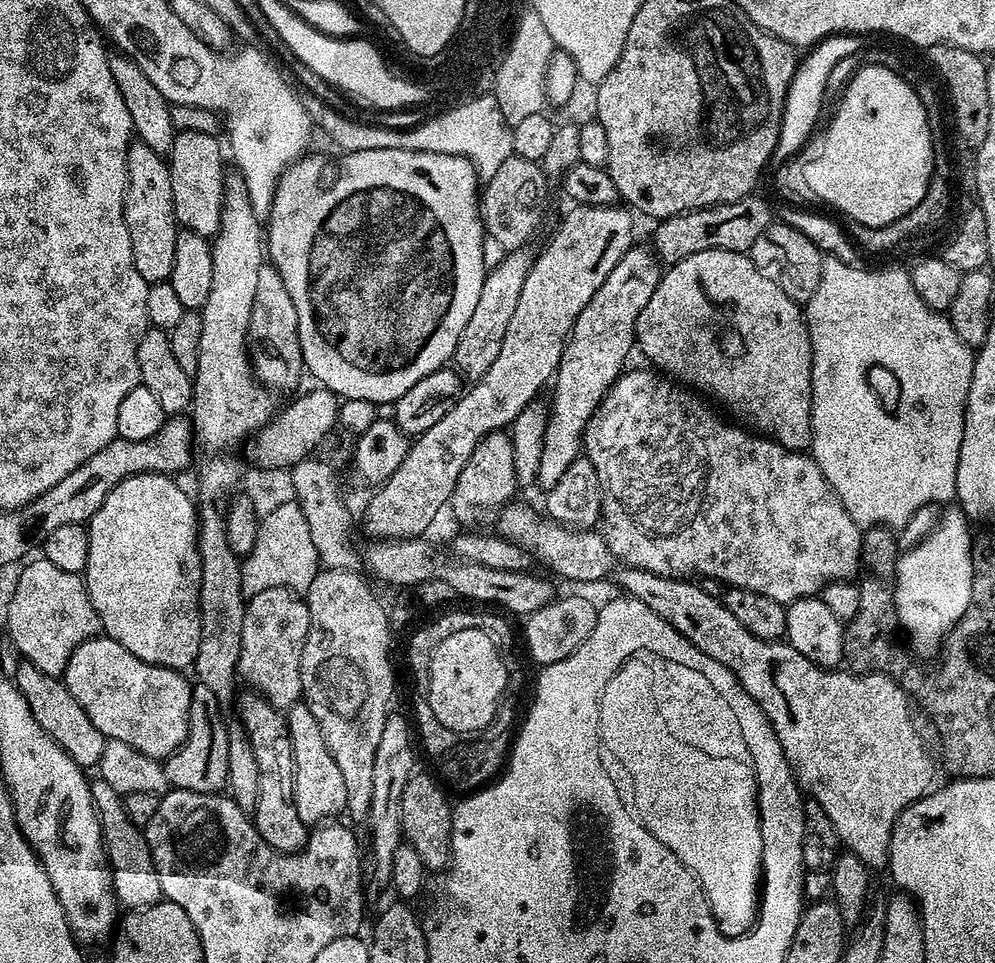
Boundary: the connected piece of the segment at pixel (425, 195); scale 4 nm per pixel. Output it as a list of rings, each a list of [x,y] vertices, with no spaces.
[[[411,148],[345,152],[342,156],[344,168],[340,168],[339,162],[328,156],[312,155],[305,154],[295,160],[276,183],[272,209],[266,217],[266,256],[272,267],[282,274],[282,282],[286,282],[290,302],[294,302],[294,310],[298,310],[298,338],[307,375],[312,375],[317,385],[330,389],[345,401],[365,400],[368,404],[391,405],[398,398],[402,398],[402,394],[406,394],[406,390],[410,390],[414,382],[445,367],[453,359],[462,330],[473,317],[474,306],[477,305],[486,273],[486,233],[484,222],[480,218],[476,167],[464,156],[414,152]]]

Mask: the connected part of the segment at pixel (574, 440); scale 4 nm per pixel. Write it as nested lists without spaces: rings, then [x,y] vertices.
[[[633,246],[610,270],[606,282],[598,286],[594,298],[582,306],[582,314],[574,322],[560,365],[551,385],[552,408],[547,409],[548,425],[542,442],[542,458],[538,461],[536,484],[547,490],[554,486],[566,468],[582,452],[582,437],[590,418],[596,413],[604,395],[612,389],[616,379],[625,371],[624,363],[636,348],[636,327],[642,306],[650,302],[650,294],[658,286],[662,264],[651,247]]]

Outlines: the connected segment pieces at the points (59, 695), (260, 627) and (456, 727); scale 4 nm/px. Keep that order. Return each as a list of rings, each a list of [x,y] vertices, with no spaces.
[[[21,659],[19,663],[16,672],[14,671],[16,689],[20,691],[22,698],[26,698],[26,706],[30,706],[34,722],[38,722],[38,726],[42,726],[42,730],[46,730],[46,734],[50,734],[50,738],[54,738],[54,742],[62,746],[64,753],[81,768],[88,770],[91,769],[91,764],[92,767],[99,765],[106,738],[98,730],[98,726],[94,726],[94,722],[86,718],[86,710],[82,710],[82,706],[74,702],[74,694],[70,694],[63,679],[38,670],[38,666],[26,659]]]
[[[288,588],[264,590],[252,596],[245,605],[237,673],[253,687],[253,691],[281,710],[291,708],[303,695],[301,660],[309,630],[308,603]]]
[[[478,629],[451,634],[432,655],[426,701],[435,717],[455,734],[480,734],[490,726],[495,712],[502,708],[500,699],[508,684],[508,668],[502,652],[494,646],[492,637]]]

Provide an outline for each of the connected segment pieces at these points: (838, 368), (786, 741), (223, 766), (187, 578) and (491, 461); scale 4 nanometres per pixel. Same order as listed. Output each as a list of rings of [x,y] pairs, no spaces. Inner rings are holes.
[[[835,258],[825,259],[822,266],[822,278],[818,282],[818,290],[814,290],[814,294],[809,298],[806,307],[803,309],[804,319],[808,321],[808,333],[810,334],[810,342],[812,343],[812,447],[810,455],[813,460],[818,462],[818,466],[822,470],[822,474],[826,478],[826,482],[830,482],[830,486],[838,494],[838,498],[842,502],[842,506],[846,506],[846,510],[850,514],[850,518],[854,518],[854,522],[859,524],[861,529],[867,530],[877,526],[883,526],[893,530],[899,530],[919,508],[924,508],[927,504],[932,504],[935,500],[951,501],[956,494],[956,475],[958,474],[958,450],[962,446],[962,430],[964,429],[964,411],[966,410],[966,402],[968,401],[968,391],[970,390],[970,378],[972,377],[972,361],[974,359],[973,349],[966,346],[966,342],[962,342],[962,338],[958,338],[958,334],[954,334],[954,326],[948,320],[947,315],[943,312],[935,312],[930,306],[926,306],[926,302],[922,302],[922,298],[918,294],[918,290],[914,290],[914,282],[912,281],[911,271],[905,268],[855,268],[855,263],[847,260],[837,260]],[[876,360],[880,360],[880,364],[884,364],[884,368],[892,368],[890,372],[896,372],[896,392],[900,392],[900,396],[896,396],[896,392],[888,392],[888,396],[880,396],[880,404],[876,404],[876,399],[872,398],[872,392],[869,392],[868,384],[864,384],[864,372],[870,375],[870,368],[877,365]]]
[[[620,566],[617,569],[616,580],[624,587],[621,589],[627,595],[638,598],[638,602],[643,602],[645,606],[650,606],[650,610],[654,610],[654,614],[658,614],[666,622],[670,622],[670,626],[674,626],[674,630],[678,630],[678,634],[690,638],[690,642],[694,642],[694,646],[698,646],[698,650],[702,650],[702,654],[710,654],[710,658],[714,658],[714,662],[725,664],[734,674],[734,678],[738,678],[738,682],[742,682],[746,694],[750,694],[750,698],[754,698],[754,702],[758,702],[758,706],[762,706],[762,714],[766,714],[766,718],[774,726],[774,734],[778,734],[778,742],[782,746],[784,759],[788,762],[790,776],[793,776],[800,783],[802,791],[809,792],[812,795],[809,797],[815,804],[822,806],[822,810],[826,810],[826,818],[830,818],[830,822],[834,822],[834,830],[838,834],[841,845],[847,851],[853,852],[869,870],[876,870],[876,868],[887,869],[888,843],[892,837],[896,820],[902,814],[902,810],[906,810],[915,800],[921,800],[926,795],[929,789],[933,787],[932,779],[936,776],[936,764],[932,761],[932,752],[928,749],[928,744],[924,741],[919,726],[916,725],[916,716],[912,713],[912,704],[908,701],[907,694],[904,693],[907,691],[885,673],[865,672],[857,674],[851,670],[819,668],[817,664],[810,662],[810,658],[798,654],[798,650],[794,645],[784,640],[754,638],[754,634],[750,634],[750,630],[746,630],[746,626],[742,626],[742,622],[738,622],[738,618],[734,618],[734,614],[724,604],[721,597],[711,596],[701,588],[699,583],[693,582],[691,579],[650,574],[650,570],[638,570],[627,566]]]
[[[199,682],[192,684],[192,697],[188,710],[188,733],[180,749],[163,761],[164,773],[173,789],[181,788],[191,792],[225,791],[228,783],[228,729],[225,721],[220,721],[216,699],[210,686]]]
[[[162,472],[128,476],[98,506],[86,525],[90,558],[83,570],[84,585],[100,619],[103,635],[126,646],[134,658],[163,668],[188,670],[196,663],[200,641],[200,533],[193,497],[178,490],[175,479]]]
[[[507,431],[491,432],[482,437],[478,446],[474,446],[474,454],[466,461],[466,466],[462,466],[462,474],[458,474],[458,482],[454,486],[454,494],[450,501],[450,512],[464,530],[476,530],[488,520],[488,516],[495,517],[505,504],[513,499],[512,496],[518,492],[516,475],[514,474],[514,446],[512,437]]]

